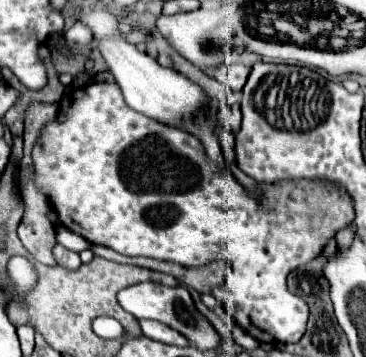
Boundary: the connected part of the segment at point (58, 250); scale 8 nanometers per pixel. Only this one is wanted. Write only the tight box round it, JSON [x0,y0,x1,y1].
[52,246,82,270]

